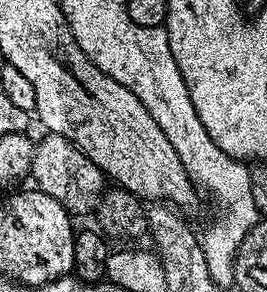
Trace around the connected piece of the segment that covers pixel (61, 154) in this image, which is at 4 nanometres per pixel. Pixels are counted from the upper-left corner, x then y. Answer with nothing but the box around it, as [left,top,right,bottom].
[31,133,106,217]

